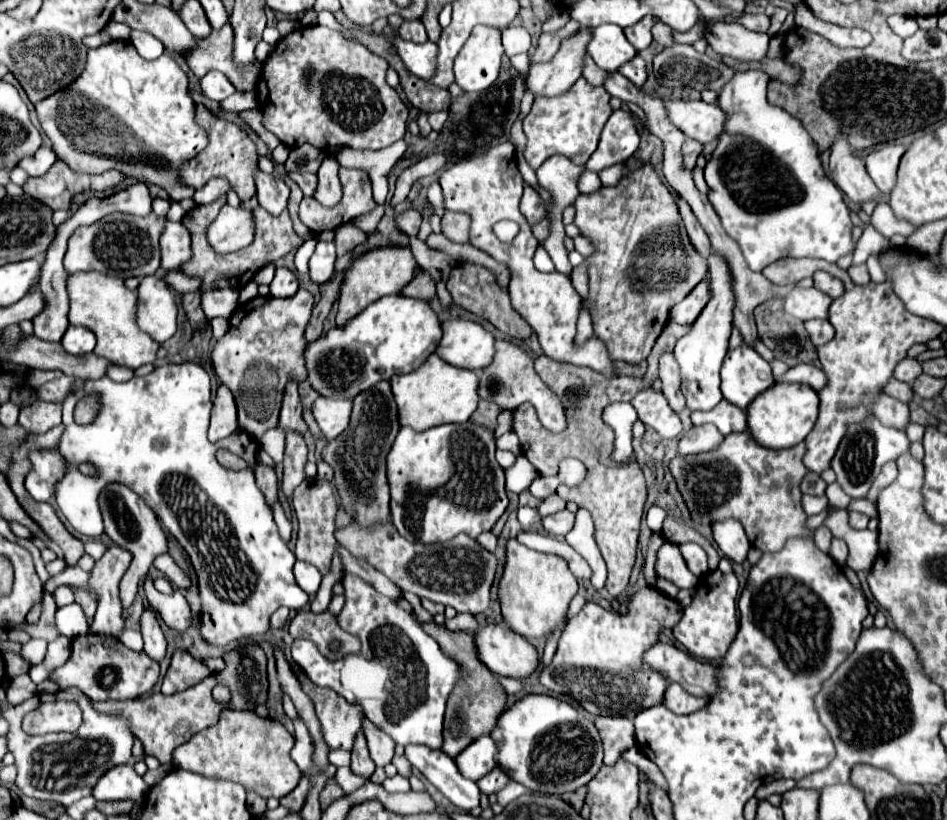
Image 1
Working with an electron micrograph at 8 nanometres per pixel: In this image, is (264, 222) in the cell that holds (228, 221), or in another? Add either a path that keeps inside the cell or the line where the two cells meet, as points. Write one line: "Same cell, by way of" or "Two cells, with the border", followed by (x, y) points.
Two cells, with the border (241, 249), (247, 247), (254, 240), (254, 218), (252, 217), (252, 211)

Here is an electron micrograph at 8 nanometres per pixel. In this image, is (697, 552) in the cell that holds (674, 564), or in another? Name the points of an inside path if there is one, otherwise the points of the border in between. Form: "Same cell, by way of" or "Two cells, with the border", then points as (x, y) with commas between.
Two cells, with the border (679, 545), (689, 570), (698, 578)

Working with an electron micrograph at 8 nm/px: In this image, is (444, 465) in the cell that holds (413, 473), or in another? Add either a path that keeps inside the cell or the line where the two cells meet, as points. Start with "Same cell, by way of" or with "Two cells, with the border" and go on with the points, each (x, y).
Same cell, by way of (428, 465)

